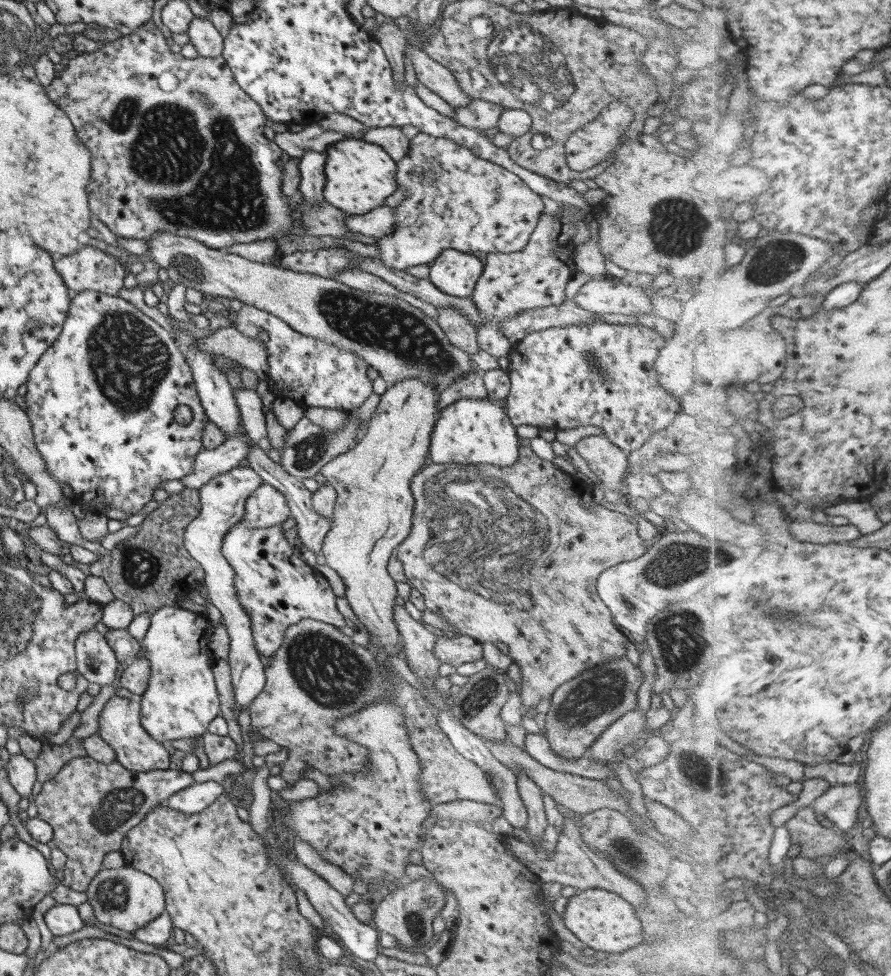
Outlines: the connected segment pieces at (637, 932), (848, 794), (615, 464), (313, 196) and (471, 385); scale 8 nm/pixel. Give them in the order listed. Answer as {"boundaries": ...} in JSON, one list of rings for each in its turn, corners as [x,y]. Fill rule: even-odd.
{"boundaries":[[[[589,888],[569,897],[562,921],[575,938],[586,944],[589,952],[600,956],[621,953],[642,943],[641,923],[637,920],[634,908],[623,898],[603,889]]],[[[854,783],[829,788],[811,806],[816,814],[822,814],[843,831],[849,832],[849,828],[853,828],[859,820],[861,804],[863,796]]],[[[589,435],[575,443],[573,450],[583,458],[589,470],[598,478],[598,490],[615,492],[625,488],[624,477],[628,462],[621,451],[607,437]]],[[[305,149],[303,156],[298,159],[299,185],[297,190],[309,207],[315,207],[324,202],[323,194],[321,194],[323,185],[325,185],[324,161],[324,152],[316,152],[311,149]]],[[[479,369],[470,370],[464,376],[460,376],[454,380],[445,390],[438,395],[436,404],[436,414],[451,402],[455,402],[459,398],[487,398],[487,392],[483,387],[482,372]]]]}

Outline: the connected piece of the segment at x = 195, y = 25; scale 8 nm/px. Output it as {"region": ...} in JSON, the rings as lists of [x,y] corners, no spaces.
{"region":[[[193,17],[186,34],[199,57],[215,58],[221,54],[224,38],[207,19]]]}

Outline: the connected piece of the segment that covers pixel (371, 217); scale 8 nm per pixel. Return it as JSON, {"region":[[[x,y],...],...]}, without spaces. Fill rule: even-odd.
{"region":[[[379,206],[365,214],[344,215],[345,228],[353,234],[381,239],[393,233],[394,211],[389,206]]]}

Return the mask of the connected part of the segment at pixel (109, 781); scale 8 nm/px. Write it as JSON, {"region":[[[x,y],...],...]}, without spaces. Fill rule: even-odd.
{"region":[[[87,755],[69,759],[50,780],[42,784],[41,790],[34,798],[36,817],[52,828],[51,842],[65,856],[61,883],[75,892],[86,892],[89,881],[102,869],[102,858],[108,852],[120,850],[121,840],[145,815],[158,804],[164,804],[173,794],[194,784],[191,773],[181,770],[150,770],[133,772],[125,770],[117,761],[109,764],[97,762]]]}

